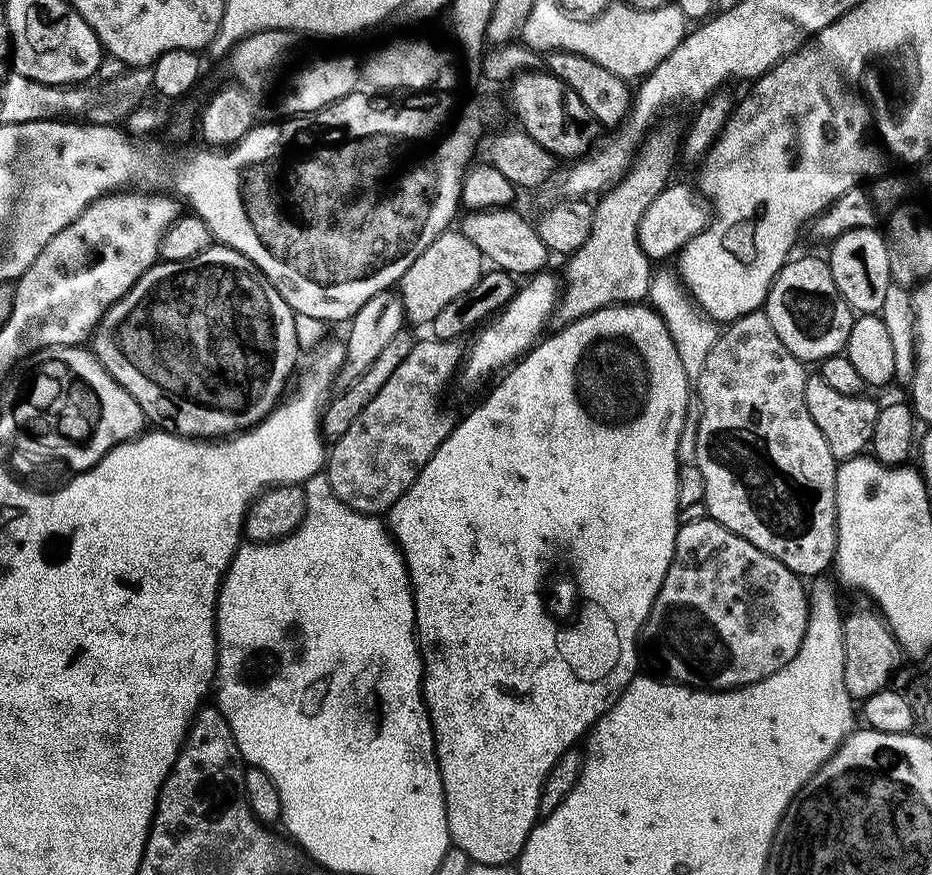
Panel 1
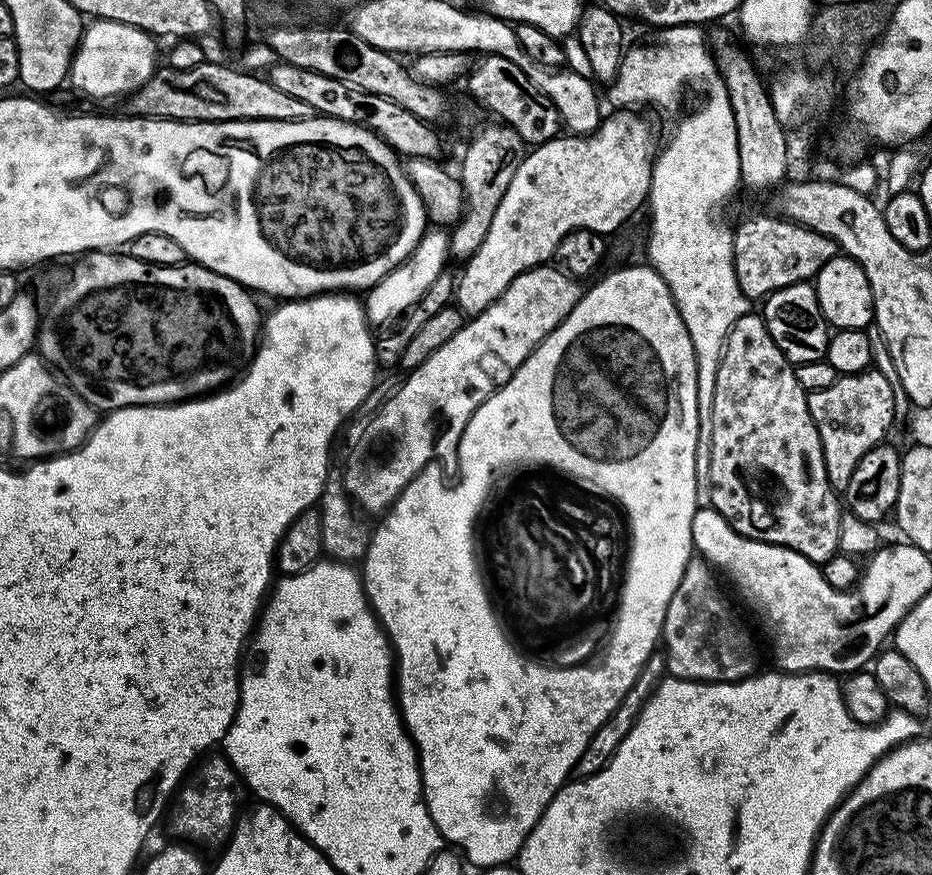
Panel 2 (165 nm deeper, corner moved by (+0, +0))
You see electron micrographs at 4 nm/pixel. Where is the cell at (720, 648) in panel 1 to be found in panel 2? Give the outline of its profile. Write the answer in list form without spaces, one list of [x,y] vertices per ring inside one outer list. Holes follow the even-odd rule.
[[[693,558],[670,598],[662,633],[662,655],[669,677],[701,682],[735,682],[747,680],[757,671],[756,644],[747,626],[736,621],[732,604],[716,585],[716,579],[717,573],[707,560]]]

